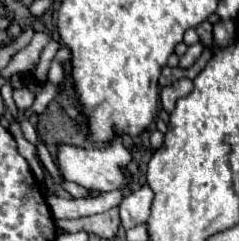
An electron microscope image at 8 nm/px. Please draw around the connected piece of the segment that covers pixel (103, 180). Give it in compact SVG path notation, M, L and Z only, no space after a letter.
M121 135L113 137L111 147L107 149L87 149L87 147L75 147L75 145L59 145L57 147L57 163L67 181L73 181L85 189L97 189L97 191L113 191L121 185L129 183L129 177L123 175L121 167L131 161L131 153L125 149Z

